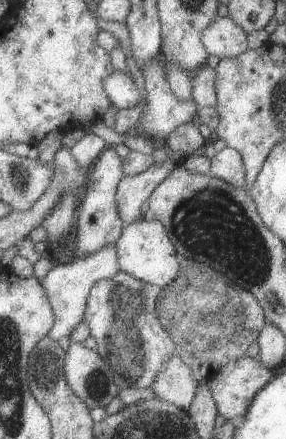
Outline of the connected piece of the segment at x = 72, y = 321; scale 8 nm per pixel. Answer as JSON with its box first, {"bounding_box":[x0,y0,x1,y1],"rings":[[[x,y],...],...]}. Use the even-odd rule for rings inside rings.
{"bounding_box":[37,243,119,346],"rings":[[[113,243],[103,246],[99,251],[85,259],[76,258],[68,264],[54,264],[40,278],[37,278],[50,300],[50,306],[54,312],[54,325],[47,335],[65,346],[68,345],[70,333],[84,319],[88,291],[97,280],[111,278],[117,271],[119,271],[119,268]]]}

